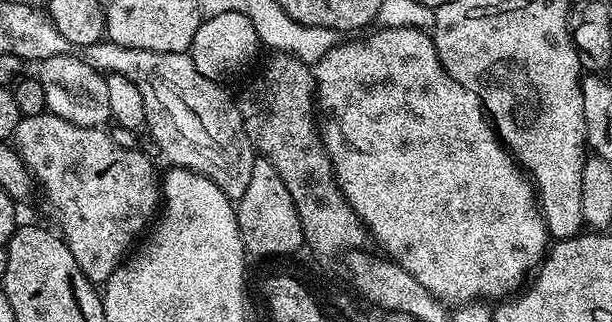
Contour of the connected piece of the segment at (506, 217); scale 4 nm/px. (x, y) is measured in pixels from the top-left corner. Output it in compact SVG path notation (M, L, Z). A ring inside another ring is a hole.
M384 26L378 29L378 32L371 33L366 40L353 40L350 44L334 43L328 52L321 53L315 64L315 104L321 115L319 131L329 160L333 163L337 187L365 225L368 235L377 239L378 246L382 248L380 251L388 259L403 266L407 274L414 276L420 285L431 290L431 294L435 294L435 298L442 300L446 306L469 304L472 300L497 302L508 298L522 287L521 280L530 279L531 273L540 265L551 244L545 217L537 203L535 185L514 160L512 152L501 143L479 97L468 92L447 74L447 70L439 62L433 37L426 29Z

